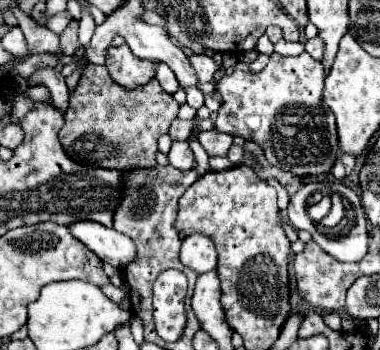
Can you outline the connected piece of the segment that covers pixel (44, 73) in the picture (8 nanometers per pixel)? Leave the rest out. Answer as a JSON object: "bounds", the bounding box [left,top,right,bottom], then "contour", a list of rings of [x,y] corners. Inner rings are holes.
{"bounds":[28,66,68,108],"contour":[[[50,66],[36,68],[36,72],[28,78],[28,84],[30,86],[44,84],[52,92],[52,106],[56,108],[68,106],[68,86],[66,86],[62,72],[58,72],[56,68],[50,68]]]}

